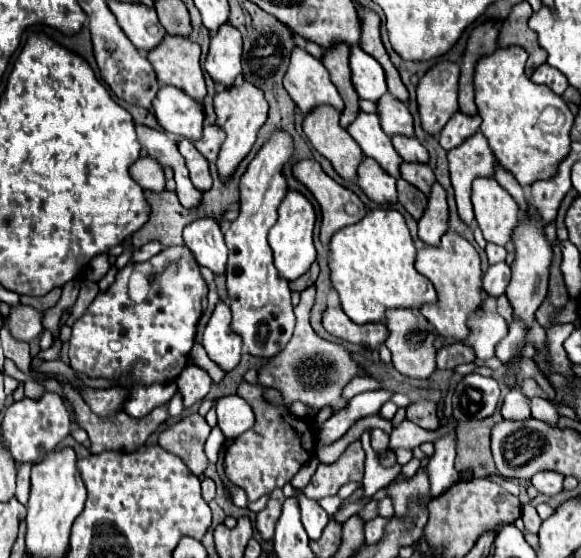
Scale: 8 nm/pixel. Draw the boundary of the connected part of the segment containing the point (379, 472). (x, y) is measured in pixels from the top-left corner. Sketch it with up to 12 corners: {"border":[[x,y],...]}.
{"border":[[368,432],[360,438],[366,452],[364,494],[371,497],[388,486],[400,466],[384,468],[378,454],[370,448]]}

